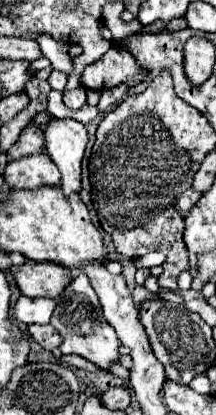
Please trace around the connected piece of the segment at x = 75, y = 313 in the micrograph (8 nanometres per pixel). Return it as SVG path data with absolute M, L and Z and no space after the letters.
M78 273L78 287L66 287L62 297L56 299L56 309L50 323L64 339L60 345L62 353L80 355L102 371L110 371L110 367L118 363L120 359L118 335L114 333L114 327L102 317L102 305L98 305L98 297L90 283L86 281L86 275Z

